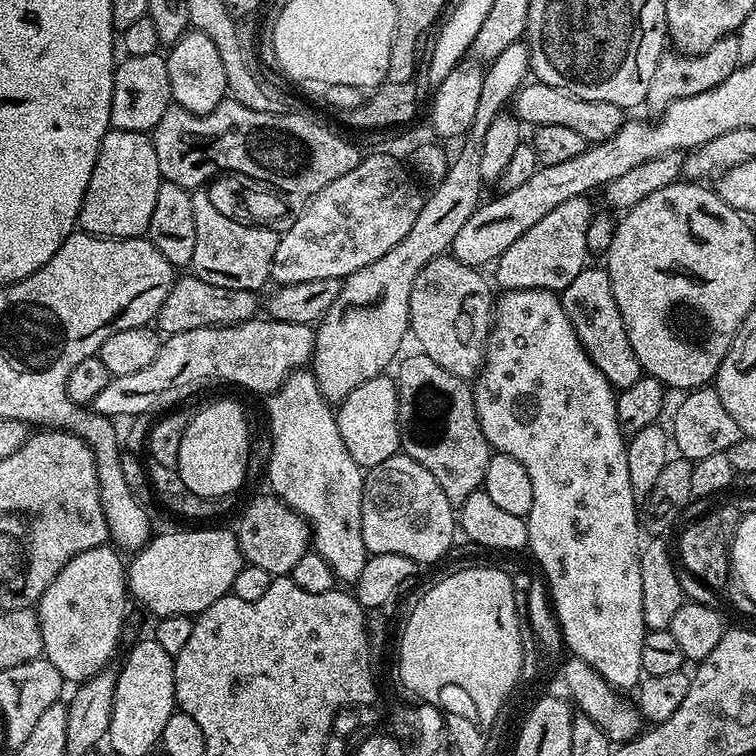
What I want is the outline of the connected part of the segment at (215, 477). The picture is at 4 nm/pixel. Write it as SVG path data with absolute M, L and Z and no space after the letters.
M216 400L205 408L195 409L186 434L182 434L175 469L195 494L206 497L235 494L248 472L248 420L243 406L232 400Z

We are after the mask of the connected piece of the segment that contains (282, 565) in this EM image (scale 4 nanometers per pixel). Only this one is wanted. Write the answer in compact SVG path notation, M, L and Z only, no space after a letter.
M274 494L256 497L236 526L240 552L245 561L266 570L274 578L289 575L311 547L311 525Z

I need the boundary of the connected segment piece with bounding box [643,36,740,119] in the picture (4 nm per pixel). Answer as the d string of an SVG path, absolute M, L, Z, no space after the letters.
M734 36L720 39L701 55L688 56L675 50L665 51L660 56L654 75L650 78L649 89L644 99L644 110L651 119L659 119L661 113L666 111L675 100L684 97L693 97L694 94L705 93L706 90L720 85L740 65L738 58L738 44Z

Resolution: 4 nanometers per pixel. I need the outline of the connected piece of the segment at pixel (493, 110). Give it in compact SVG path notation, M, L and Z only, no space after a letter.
M523 41L512 43L487 65L477 112L470 130L464 133L460 142L464 149L451 157L445 176L434 184L432 193L423 197L417 221L410 232L382 258L343 278L334 306L330 306L323 320L315 325L316 345L310 361L310 371L318 382L318 390L329 404L339 405L354 386L362 386L362 382L370 382L370 378L387 373L392 359L394 364L401 355L400 343L410 332L408 315L414 278L418 278L420 271L435 256L445 255L451 249L454 238L458 238L458 230L466 226L466 218L480 207L480 191L486 188L482 178L483 139L494 118L523 87L530 71L528 45Z

